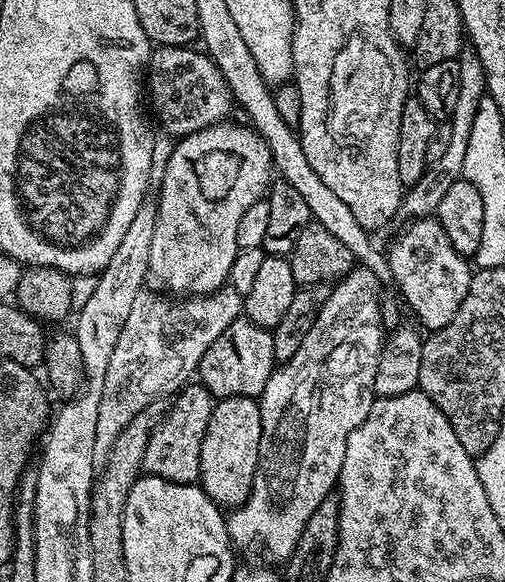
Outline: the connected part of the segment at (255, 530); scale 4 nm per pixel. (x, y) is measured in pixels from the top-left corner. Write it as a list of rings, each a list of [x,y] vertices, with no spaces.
[[[352,268],[345,277],[331,286],[329,300],[325,300],[325,304],[320,308],[317,320],[313,324],[313,328],[309,328],[305,340],[301,340],[301,348],[297,348],[297,352],[293,352],[289,361],[276,365],[275,371],[269,376],[269,384],[265,384],[263,393],[257,399],[261,408],[261,448],[257,460],[257,472],[253,476],[253,488],[247,499],[243,501],[243,505],[234,507],[226,515],[227,535],[231,537],[231,545],[236,551],[260,550],[265,557],[272,558],[279,564],[286,563],[287,559],[291,557],[291,553],[297,548],[297,542],[301,540],[301,534],[305,532],[305,524],[309,524],[309,516],[313,516],[317,504],[321,504],[321,500],[325,500],[325,496],[329,496],[336,489],[341,464],[345,460],[345,444],[349,440],[349,432],[353,432],[353,428],[357,428],[357,424],[361,424],[361,420],[365,420],[365,416],[369,416],[369,408],[376,399],[373,376],[377,376],[377,360],[381,356],[385,337],[379,311],[380,295],[381,285],[373,272],[366,268]]]

